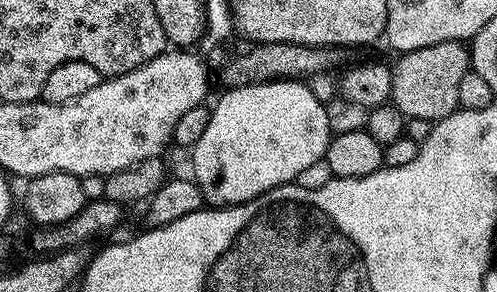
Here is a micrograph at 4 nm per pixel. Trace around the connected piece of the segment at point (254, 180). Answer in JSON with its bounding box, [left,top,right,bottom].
[190,81,333,206]

